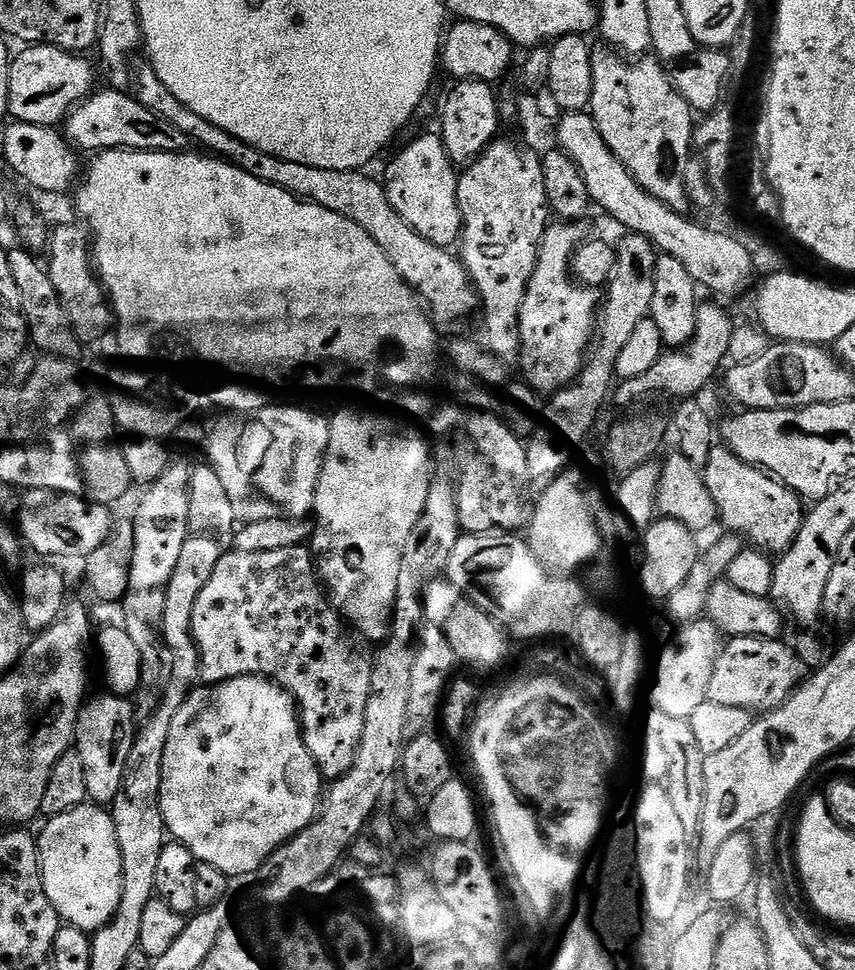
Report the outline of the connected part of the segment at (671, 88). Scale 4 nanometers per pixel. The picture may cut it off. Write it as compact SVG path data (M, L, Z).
M596 46L592 50L594 90L590 114L596 119L596 126L602 136L645 188L649 189L651 184L670 184L670 174L667 172L668 156L687 157L688 147L691 149L694 144L694 109L676 88L673 77L670 72L668 76L667 70L664 69L667 67L659 59L640 58L637 59L640 60L637 64L627 64L623 55L617 54L611 47L603 47Z

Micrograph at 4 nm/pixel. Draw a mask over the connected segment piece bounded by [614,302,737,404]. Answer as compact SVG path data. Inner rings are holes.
M701 303L698 310L696 333L692 336L692 341L684 345L683 348L673 351L672 357L668 354L661 356L660 361L646 374L633 380L623 381L615 389L614 400L620 404L636 404L639 400L646 399L647 396L664 395L683 398L696 395L713 383L712 379L715 378L720 363L729 359L728 351L730 350L730 342L734 339L736 326L737 321L732 320L731 314L722 305Z

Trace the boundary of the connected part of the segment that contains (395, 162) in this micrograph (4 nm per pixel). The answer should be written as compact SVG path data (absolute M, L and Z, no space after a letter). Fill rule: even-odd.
M443 135L420 136L412 140L388 164L388 173L382 176L390 202L419 232L432 237L437 244L452 246L460 239L464 218L458 200L457 165L444 145Z

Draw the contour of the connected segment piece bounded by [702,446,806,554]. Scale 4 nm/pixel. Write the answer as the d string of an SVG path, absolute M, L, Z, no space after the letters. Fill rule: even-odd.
M727 446L713 447L706 457L706 463L708 465L703 465L702 468L704 481L722 520L732 527L729 529L744 535L761 550L772 554L783 554L787 551L804 529L806 508L800 505L803 504L801 497L763 468L748 464Z

